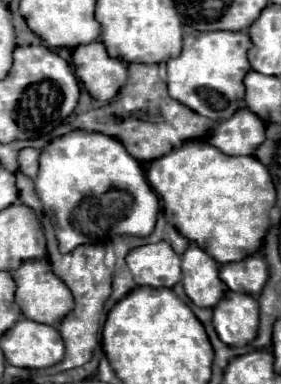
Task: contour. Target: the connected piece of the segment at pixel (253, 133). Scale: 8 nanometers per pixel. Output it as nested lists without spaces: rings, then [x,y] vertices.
[[[241,108],[229,120],[217,122],[213,132],[207,136],[207,142],[219,148],[223,154],[241,156],[253,154],[255,146],[263,142],[263,134],[265,134],[263,120],[251,114],[251,110]]]

